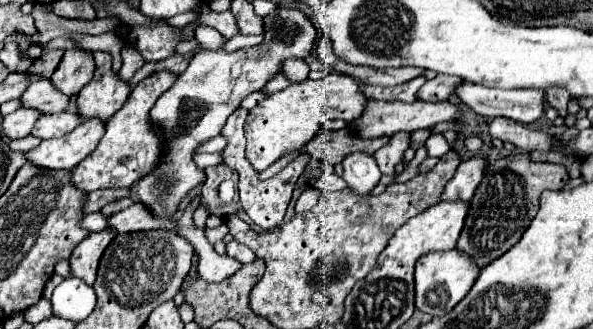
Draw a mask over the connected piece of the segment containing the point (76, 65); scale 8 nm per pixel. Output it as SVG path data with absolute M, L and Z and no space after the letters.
M67 50L61 64L51 76L51 82L55 88L59 88L61 94L77 96L83 86L93 78L95 62L93 54L85 50Z

